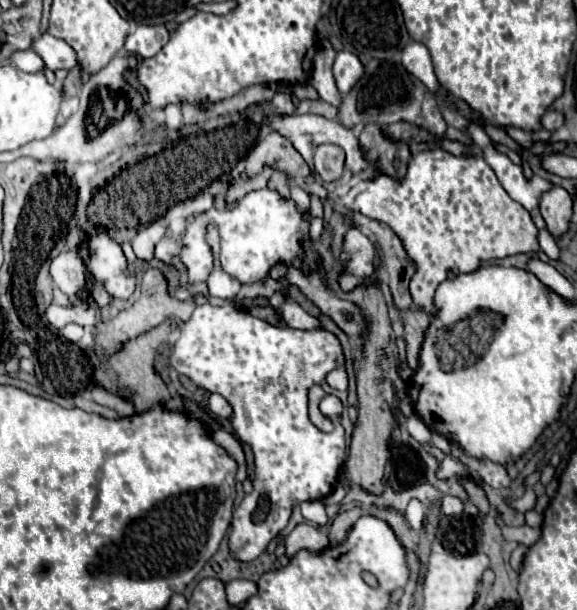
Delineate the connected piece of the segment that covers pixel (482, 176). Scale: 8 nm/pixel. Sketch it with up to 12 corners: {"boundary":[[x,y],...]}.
{"boundary":[[417,152],[335,206],[393,228],[417,266],[443,280],[539,250],[531,214],[479,154]]}

